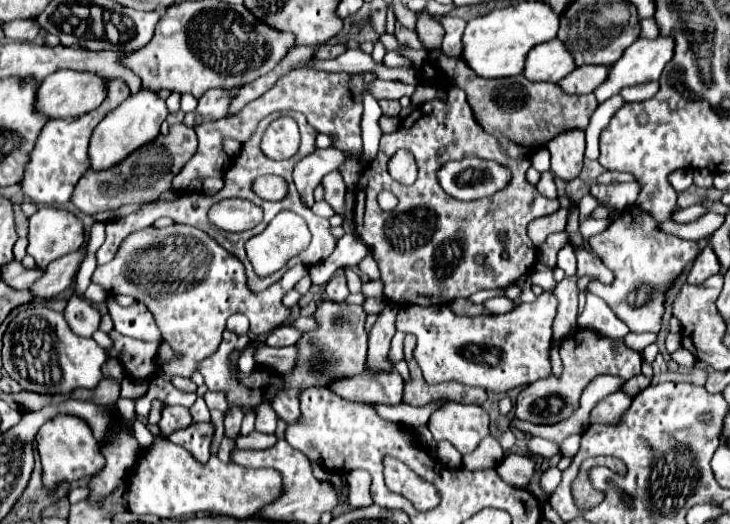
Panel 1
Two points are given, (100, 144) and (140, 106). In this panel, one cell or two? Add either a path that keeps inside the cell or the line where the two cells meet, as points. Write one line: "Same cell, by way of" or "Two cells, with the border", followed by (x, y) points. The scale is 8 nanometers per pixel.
Same cell, by way of (120, 125)

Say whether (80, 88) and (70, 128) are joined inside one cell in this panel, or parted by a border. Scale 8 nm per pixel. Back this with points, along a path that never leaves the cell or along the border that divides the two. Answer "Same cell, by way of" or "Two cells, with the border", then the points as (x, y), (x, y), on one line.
Two cells, with the border (46, 120), (76, 119), (81, 117), (81, 115), (85, 115), (85, 113), (90, 113), (93, 109), (97, 109), (106, 97), (105, 79)

